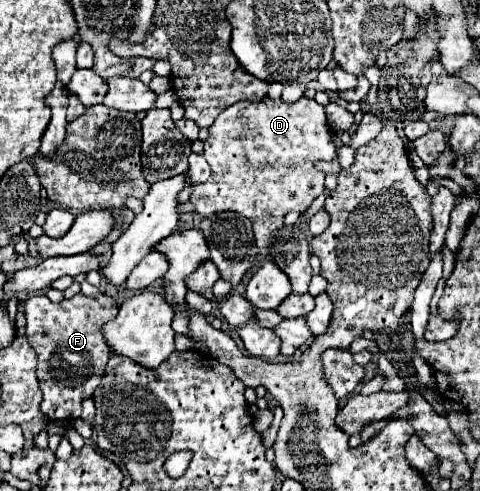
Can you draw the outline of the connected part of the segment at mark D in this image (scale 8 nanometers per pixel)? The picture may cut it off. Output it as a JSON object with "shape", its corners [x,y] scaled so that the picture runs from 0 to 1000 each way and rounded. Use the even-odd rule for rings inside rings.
{"shape":[[[627,198],[615,210],[594,210],[585,202],[548,202],[540,210],[498,206],[473,218],[440,255],[435,283],[427,287],[431,332],[440,340],[435,369],[419,377],[402,377],[398,413],[419,442],[460,430],[490,430],[523,446],[527,475],[540,507],[560,503],[560,479],[585,466],[590,446],[602,430],[640,430],[640,422],[673,393],[677,352],[656,344],[656,328],[694,328],[698,295],[690,287],[690,267],[677,242],[673,218],[656,202]]]}

